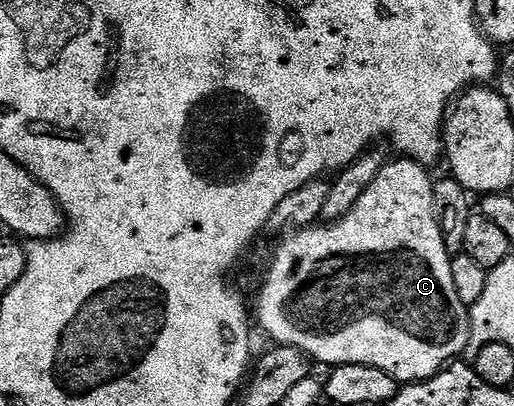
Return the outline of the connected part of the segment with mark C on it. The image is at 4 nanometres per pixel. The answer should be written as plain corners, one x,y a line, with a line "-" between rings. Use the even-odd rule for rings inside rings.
401,157
400,162
389,161
378,172
378,176
374,180
374,184
370,184
370,188
366,188
366,192
362,192
362,196
358,200
358,204
354,204
354,208
346,215
338,219
338,221
331,224
313,224
306,230
297,230
289,233
287,236
281,237
280,242
276,246
276,251
272,254
272,263
268,266
268,271
264,274
264,283
260,286
260,291
256,294
256,310
254,306
254,318
260,321
260,326
269,334
273,339
273,343
281,346
293,346
302,351
303,354
307,354
309,359
313,363
319,364
319,362
325,362
328,368
335,368
338,366
345,366
346,364
366,364
367,366
373,366
374,368
382,368
382,372
386,372
390,376
394,376
397,383
400,384
415,384
417,382
425,382
427,378
433,378
439,370
445,369
453,360
459,359
463,355
466,344
468,343
468,332
470,329
470,310
462,304
462,300
458,300
458,291
454,289
454,272
452,271
452,258
446,252
446,244
444,243
444,237
440,231
440,222
436,219
436,207
432,204
432,188
434,185
434,178
431,178
429,171
425,167
421,166
418,162
413,162
412,159

